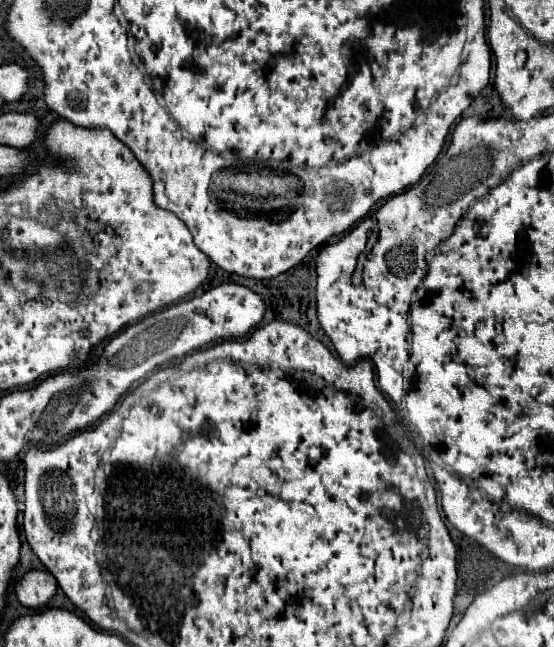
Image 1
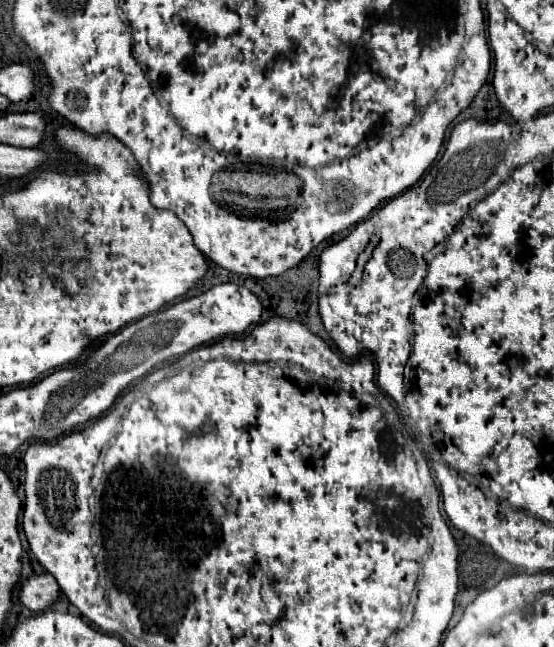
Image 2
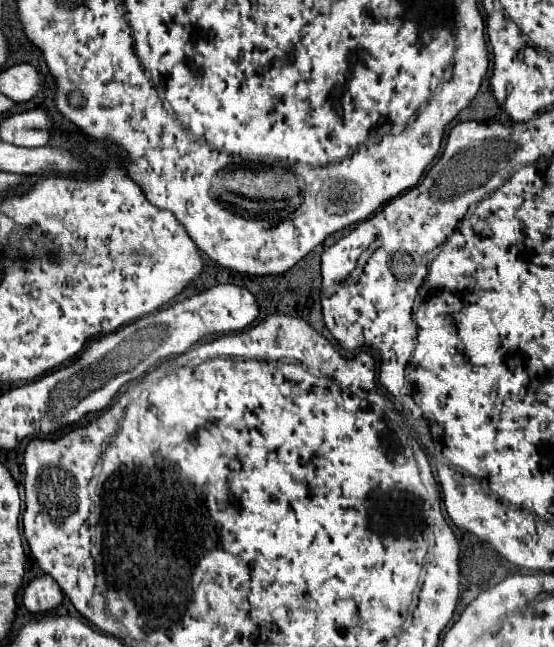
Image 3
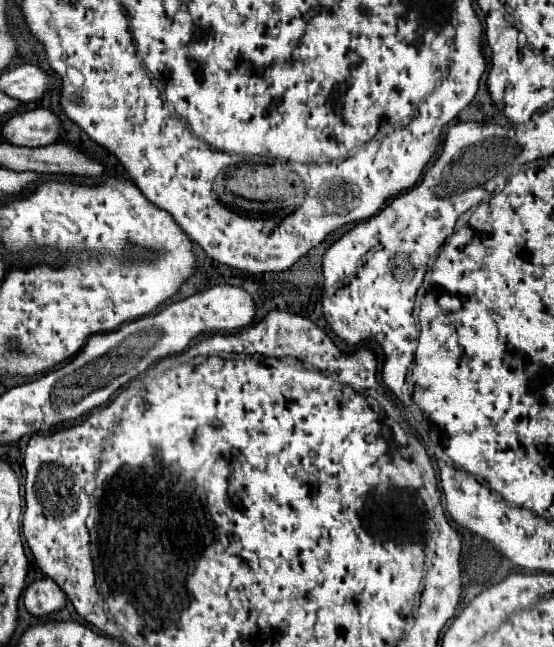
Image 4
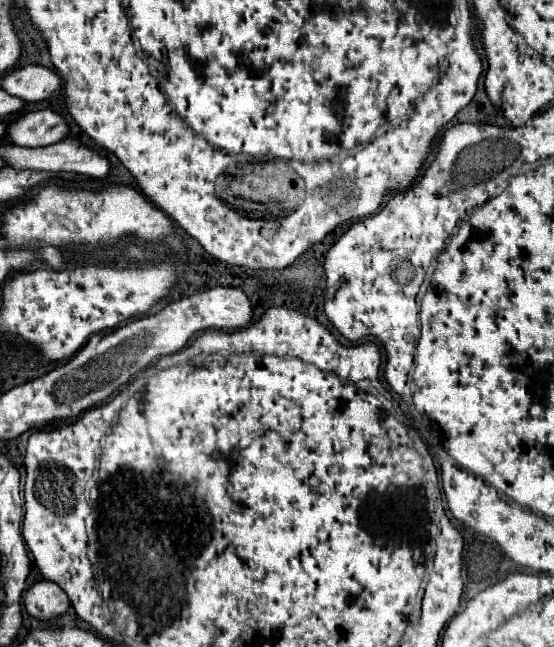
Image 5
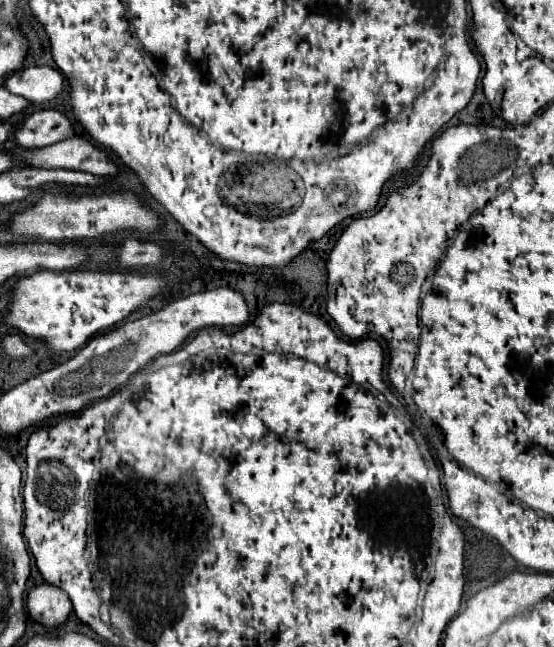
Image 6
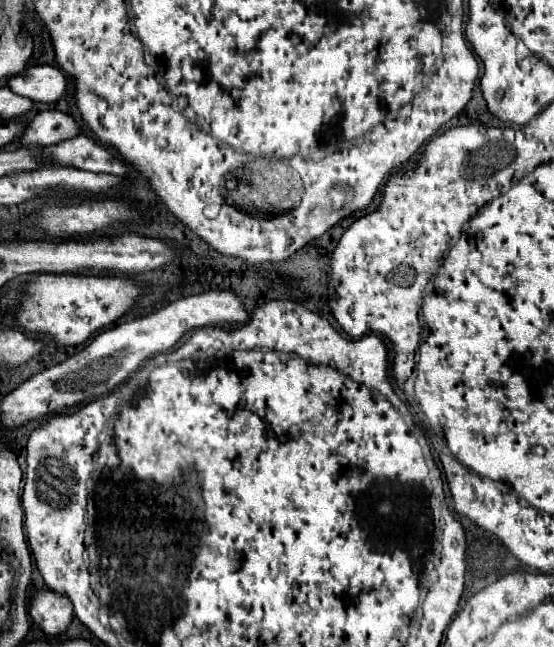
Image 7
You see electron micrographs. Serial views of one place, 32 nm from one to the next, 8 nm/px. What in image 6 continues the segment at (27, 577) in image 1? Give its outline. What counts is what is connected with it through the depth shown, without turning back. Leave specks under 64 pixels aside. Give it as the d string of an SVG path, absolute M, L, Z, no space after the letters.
M42 582L26 594L26 610L30 618L44 624L48 630L54 630L68 618L72 604L64 590Z

